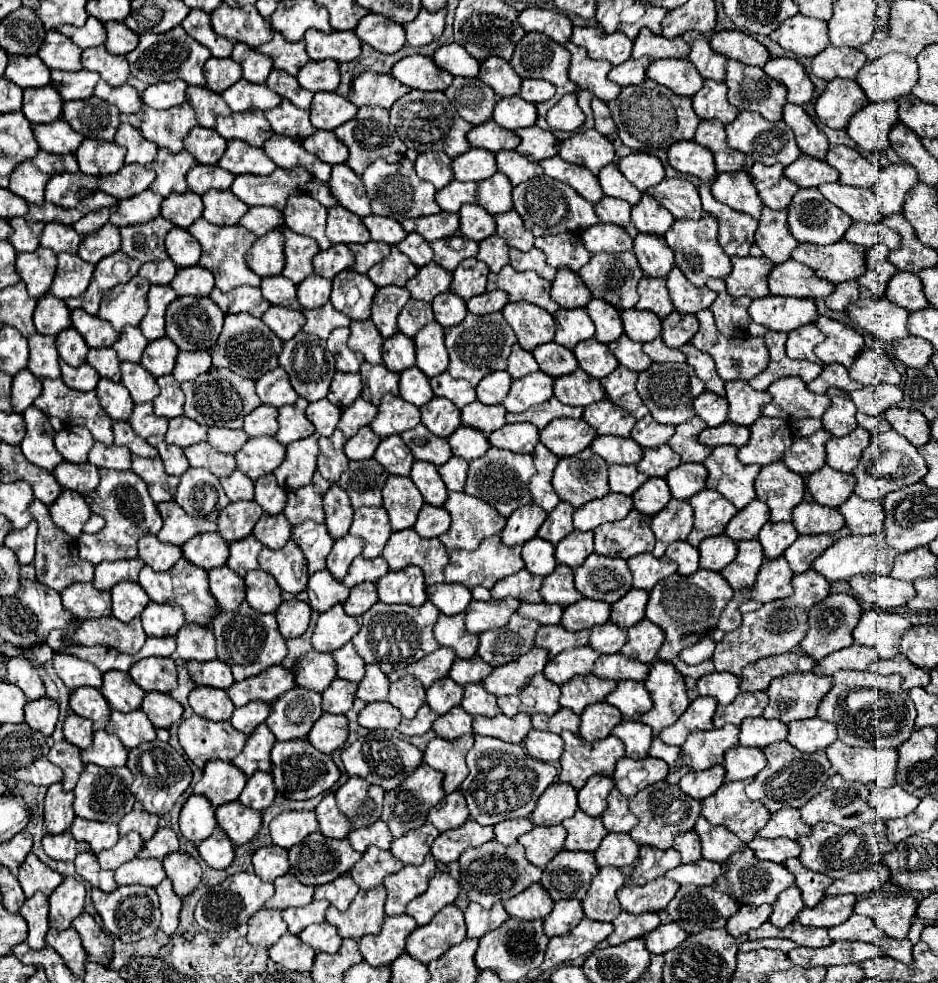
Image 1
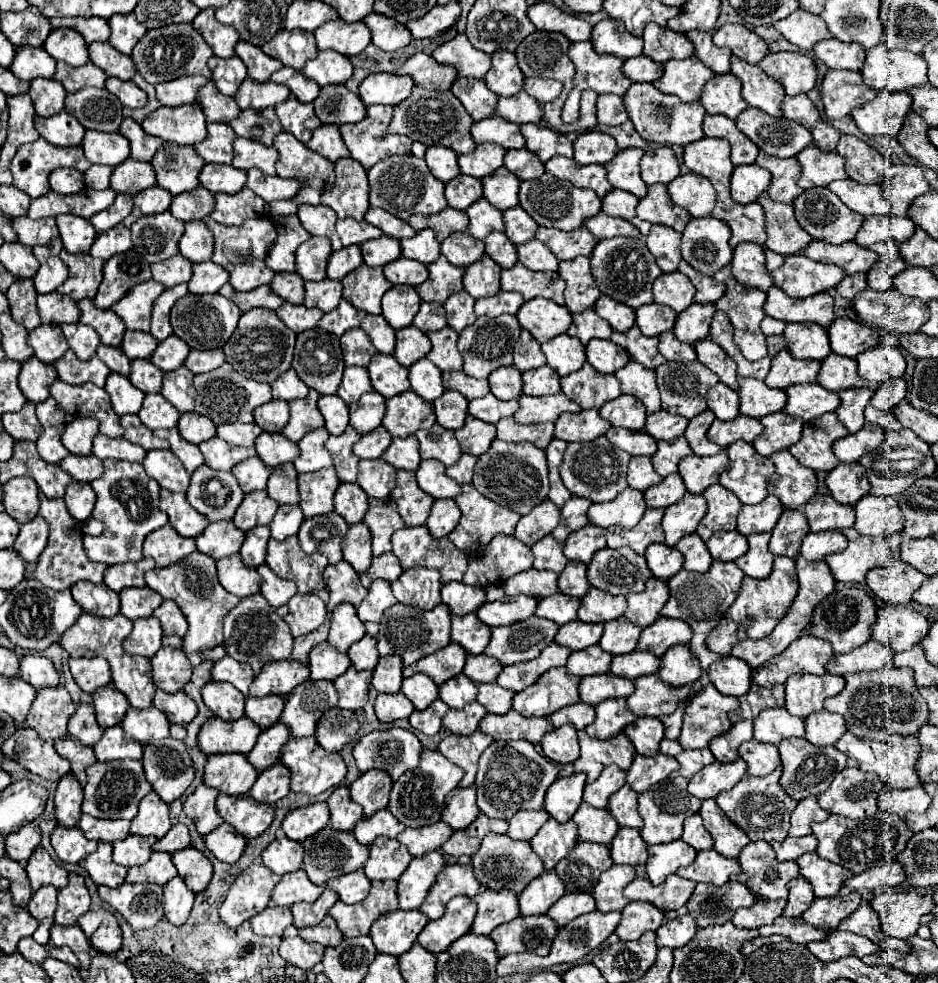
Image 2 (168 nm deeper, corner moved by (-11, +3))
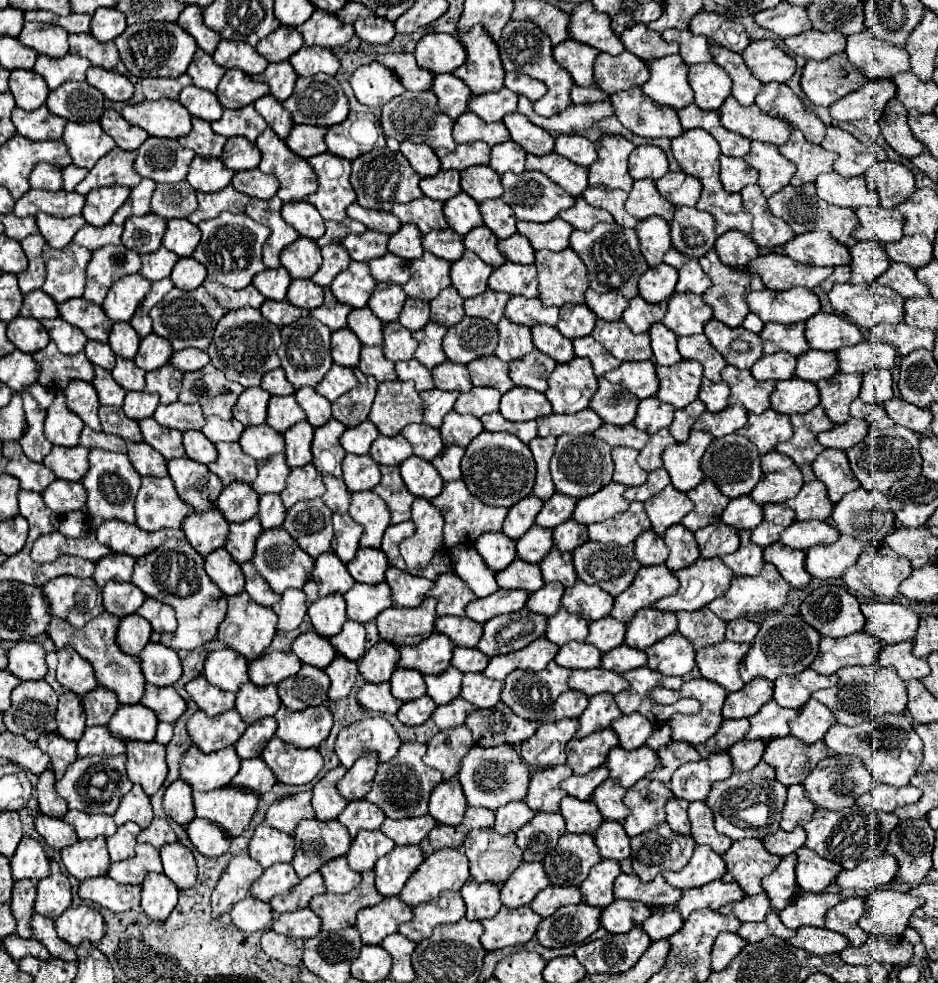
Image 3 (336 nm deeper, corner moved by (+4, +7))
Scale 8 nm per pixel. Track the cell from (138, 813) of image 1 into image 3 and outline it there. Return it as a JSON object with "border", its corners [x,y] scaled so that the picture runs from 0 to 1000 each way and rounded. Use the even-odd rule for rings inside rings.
{"border":[[[141,800],[141,804],[128,814],[128,820],[122,828],[124,840],[134,836],[145,836],[149,842],[158,842],[162,836],[162,818],[149,800]]]}

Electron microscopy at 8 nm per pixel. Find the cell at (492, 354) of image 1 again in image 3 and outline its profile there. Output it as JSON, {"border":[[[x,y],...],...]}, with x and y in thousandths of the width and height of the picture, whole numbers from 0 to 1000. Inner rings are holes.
{"border":[[[495,321],[493,328],[478,334],[471,346],[475,364],[486,370],[499,370],[507,364],[527,360],[531,348],[529,332],[516,323]]]}

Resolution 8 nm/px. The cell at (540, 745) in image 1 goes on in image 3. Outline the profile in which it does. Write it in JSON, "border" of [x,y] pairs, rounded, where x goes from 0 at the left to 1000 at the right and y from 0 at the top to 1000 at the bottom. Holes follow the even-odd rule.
{"border":[[[601,730],[595,734],[580,734],[571,747],[554,759],[554,769],[561,777],[571,781],[588,781],[603,775],[603,757],[614,749],[616,732]]]}

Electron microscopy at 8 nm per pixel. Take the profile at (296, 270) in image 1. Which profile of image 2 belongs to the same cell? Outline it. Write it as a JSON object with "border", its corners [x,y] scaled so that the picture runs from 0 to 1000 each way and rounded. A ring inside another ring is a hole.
{"border":[[[332,240],[314,256],[317,277],[325,285],[344,285],[351,256],[353,256],[353,246],[349,242]]]}

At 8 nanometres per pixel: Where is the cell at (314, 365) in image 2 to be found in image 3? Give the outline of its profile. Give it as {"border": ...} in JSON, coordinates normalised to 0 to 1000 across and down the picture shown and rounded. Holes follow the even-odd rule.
{"border":[[[322,319],[316,328],[301,334],[301,350],[296,354],[296,362],[301,366],[301,374],[305,378],[307,389],[320,397],[324,393],[337,395],[339,389],[348,383],[348,378],[354,372],[352,362],[352,336],[345,334],[345,330],[328,319]]]}

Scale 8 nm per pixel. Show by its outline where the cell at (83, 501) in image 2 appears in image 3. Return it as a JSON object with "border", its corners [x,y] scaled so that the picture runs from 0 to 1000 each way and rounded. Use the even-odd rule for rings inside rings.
{"border":[[[58,488],[45,503],[49,515],[60,523],[72,523],[92,515],[92,498],[85,490]]]}

